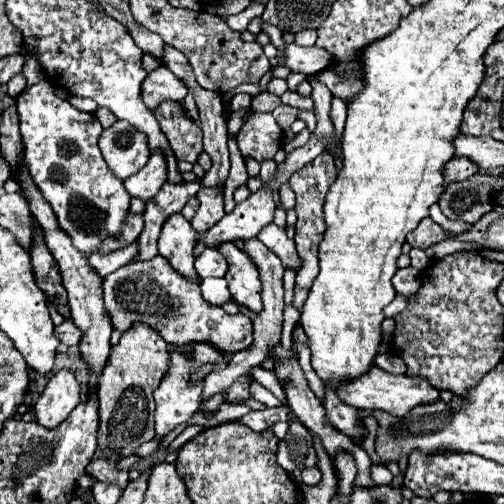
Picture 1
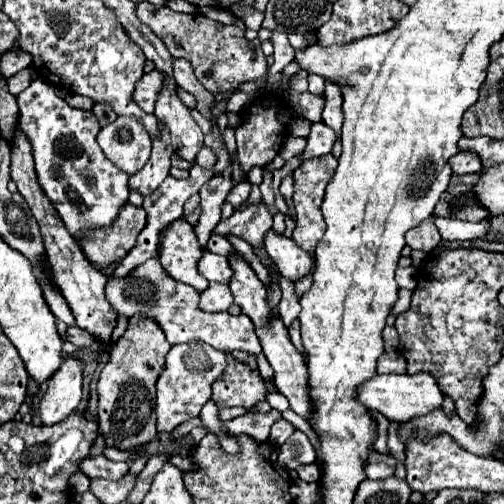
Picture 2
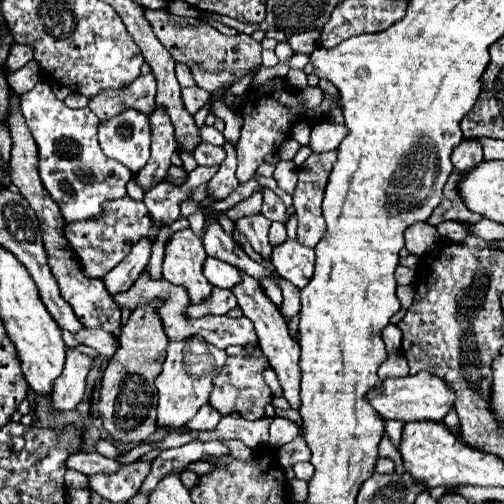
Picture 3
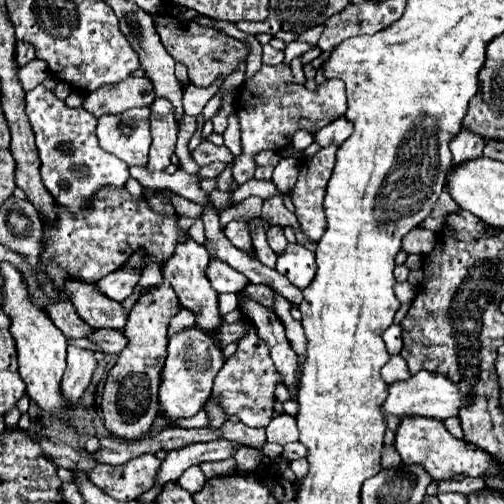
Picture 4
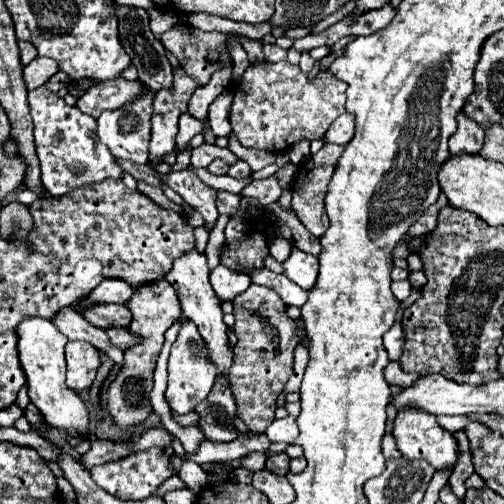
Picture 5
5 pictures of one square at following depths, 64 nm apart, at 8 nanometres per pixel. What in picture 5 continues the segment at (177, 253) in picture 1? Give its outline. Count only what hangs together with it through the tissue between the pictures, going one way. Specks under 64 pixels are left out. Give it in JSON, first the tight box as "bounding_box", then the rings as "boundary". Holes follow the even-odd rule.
{"bounding_box":[164,248,232,376],"boundary":[[[196,248],[184,252],[184,256],[180,256],[172,270],[168,272],[168,276],[164,276],[176,290],[180,304],[182,304],[182,312],[198,326],[198,332],[204,336],[206,346],[210,348],[210,360],[218,366],[218,376],[232,364],[232,352],[228,350],[228,334],[226,334],[226,324],[222,320],[222,310],[220,310],[220,298],[212,292],[210,280],[208,280],[208,264],[206,264],[206,256],[202,252],[198,252]]]}

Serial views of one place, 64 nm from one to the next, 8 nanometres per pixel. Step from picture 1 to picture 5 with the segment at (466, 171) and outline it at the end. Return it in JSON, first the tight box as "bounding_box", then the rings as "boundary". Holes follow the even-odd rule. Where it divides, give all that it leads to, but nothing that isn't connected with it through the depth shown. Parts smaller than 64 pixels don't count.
{"bounding_box":[448,114,484,156],"boundary":[[[460,114],[458,116],[458,130],[452,134],[448,144],[450,144],[452,156],[460,156],[460,152],[478,154],[484,144],[484,130],[474,120]]]}

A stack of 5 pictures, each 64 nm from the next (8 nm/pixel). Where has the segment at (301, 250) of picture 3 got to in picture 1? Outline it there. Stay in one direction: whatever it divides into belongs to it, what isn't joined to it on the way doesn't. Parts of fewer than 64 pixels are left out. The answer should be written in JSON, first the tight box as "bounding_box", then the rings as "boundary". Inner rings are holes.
{"bounding_box":[258,222,300,270],"boundary":[[[272,222],[264,230],[260,230],[258,240],[262,240],[276,256],[280,256],[280,260],[286,268],[294,268],[294,270],[300,268],[300,258],[296,254],[296,246],[286,236],[286,228],[280,228]]]}

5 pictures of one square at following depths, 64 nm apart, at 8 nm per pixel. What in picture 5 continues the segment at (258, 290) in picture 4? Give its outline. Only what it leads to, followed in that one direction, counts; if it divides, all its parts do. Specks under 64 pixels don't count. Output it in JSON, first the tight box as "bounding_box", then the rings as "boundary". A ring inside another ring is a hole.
{"bounding_box":[226,284,298,432],"boundary":[[[250,284],[246,292],[234,298],[234,316],[236,316],[234,330],[238,344],[234,348],[234,362],[226,370],[226,382],[236,400],[238,418],[252,432],[264,432],[274,420],[276,400],[292,374],[292,352],[298,342],[294,338],[296,324],[286,316],[286,304],[282,302],[282,298],[274,290],[256,284]],[[260,316],[270,318],[270,324],[276,328],[280,338],[278,344],[272,344],[272,334],[264,330]],[[274,350],[278,350],[278,354],[274,354]]]}

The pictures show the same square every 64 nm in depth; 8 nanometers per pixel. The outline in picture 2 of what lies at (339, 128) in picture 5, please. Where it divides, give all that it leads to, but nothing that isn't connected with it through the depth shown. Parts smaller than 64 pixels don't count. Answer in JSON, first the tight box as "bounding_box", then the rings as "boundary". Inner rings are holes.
{"bounding_box":[298,122,336,162],"boundary":[[[312,122],[312,130],[310,130],[310,136],[308,136],[308,144],[306,144],[304,152],[298,154],[300,162],[302,160],[312,160],[312,158],[322,156],[322,154],[328,154],[332,150],[334,140],[336,140],[336,132],[332,128],[328,128],[322,122]]]}

